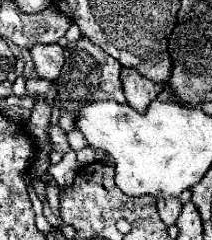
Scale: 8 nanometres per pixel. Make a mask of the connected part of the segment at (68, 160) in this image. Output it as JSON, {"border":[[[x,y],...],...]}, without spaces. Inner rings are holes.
{"border":[[[69,149],[65,153],[65,157],[57,165],[49,167],[49,173],[55,177],[55,181],[59,183],[59,187],[71,187],[75,171],[77,171],[77,157],[75,157],[73,149]]]}

